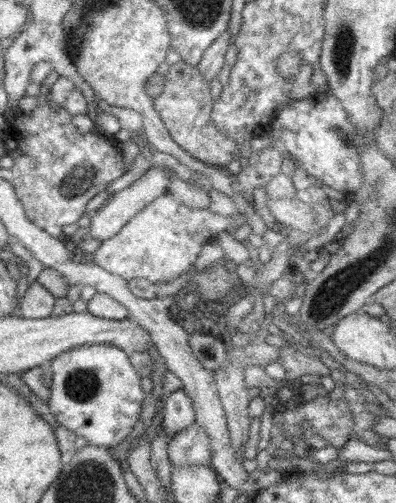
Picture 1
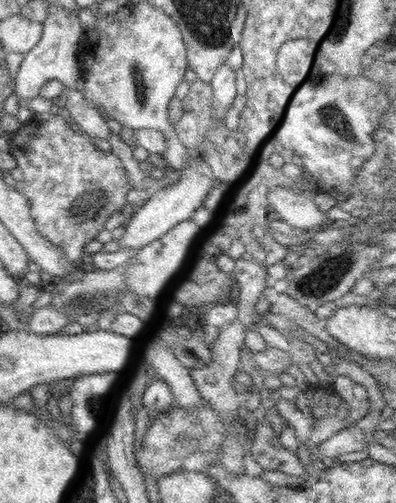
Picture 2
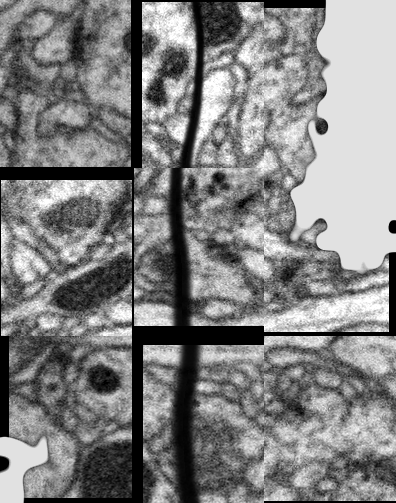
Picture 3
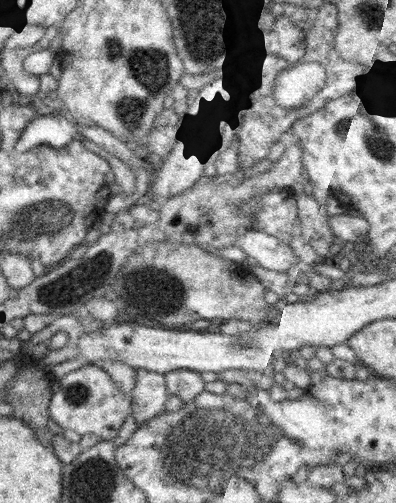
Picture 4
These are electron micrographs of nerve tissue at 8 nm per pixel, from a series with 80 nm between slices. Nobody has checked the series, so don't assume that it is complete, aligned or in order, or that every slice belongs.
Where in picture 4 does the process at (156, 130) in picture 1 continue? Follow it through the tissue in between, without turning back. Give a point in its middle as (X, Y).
(119, 61)

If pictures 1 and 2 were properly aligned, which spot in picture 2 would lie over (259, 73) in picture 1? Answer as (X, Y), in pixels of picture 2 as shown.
(264, 66)

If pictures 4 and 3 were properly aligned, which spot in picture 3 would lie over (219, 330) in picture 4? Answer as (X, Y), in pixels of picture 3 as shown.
(200, 310)

